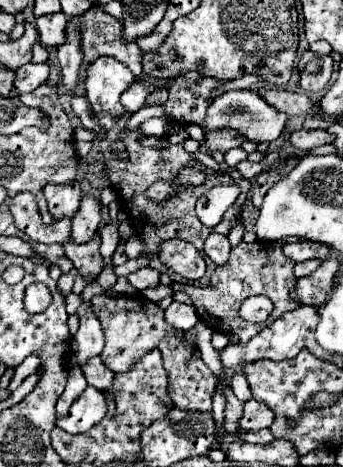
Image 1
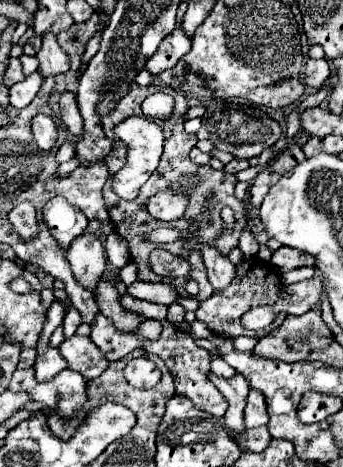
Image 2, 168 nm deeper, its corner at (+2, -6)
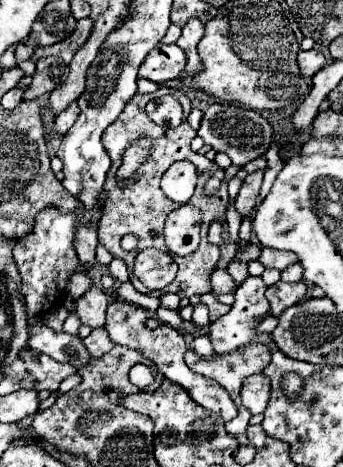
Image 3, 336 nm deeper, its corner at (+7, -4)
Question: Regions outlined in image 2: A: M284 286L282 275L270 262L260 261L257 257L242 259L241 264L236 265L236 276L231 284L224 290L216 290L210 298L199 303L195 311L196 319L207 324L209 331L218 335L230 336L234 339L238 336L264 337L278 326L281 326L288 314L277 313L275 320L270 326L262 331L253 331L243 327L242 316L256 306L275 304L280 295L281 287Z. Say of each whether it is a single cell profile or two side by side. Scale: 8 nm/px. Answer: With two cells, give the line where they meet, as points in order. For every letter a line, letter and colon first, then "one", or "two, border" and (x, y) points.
A: one

